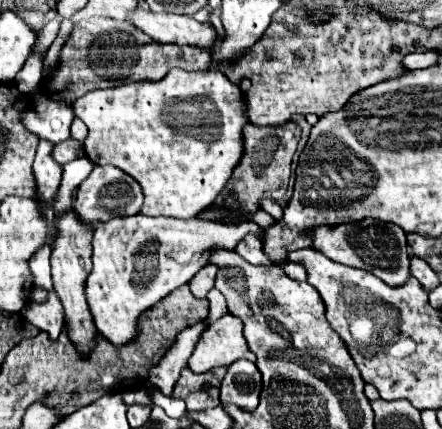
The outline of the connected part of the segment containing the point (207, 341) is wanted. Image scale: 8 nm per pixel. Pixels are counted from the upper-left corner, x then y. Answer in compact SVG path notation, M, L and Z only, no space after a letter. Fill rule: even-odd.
M226 314L208 324L206 334L202 334L190 356L188 368L192 372L208 372L216 366L230 366L240 358L254 362L254 354L242 336L242 322L236 316Z

